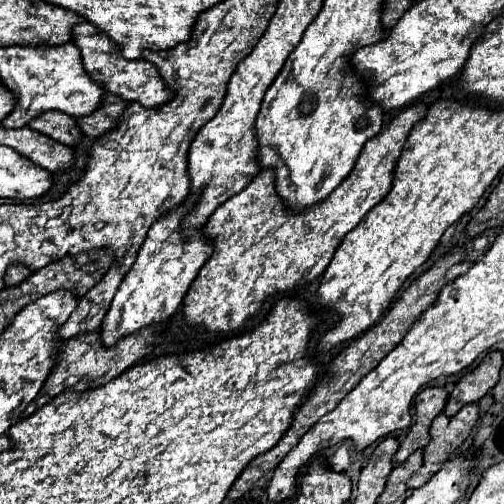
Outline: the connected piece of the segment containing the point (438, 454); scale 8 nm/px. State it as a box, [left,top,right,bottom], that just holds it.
[407,403,479,489]

